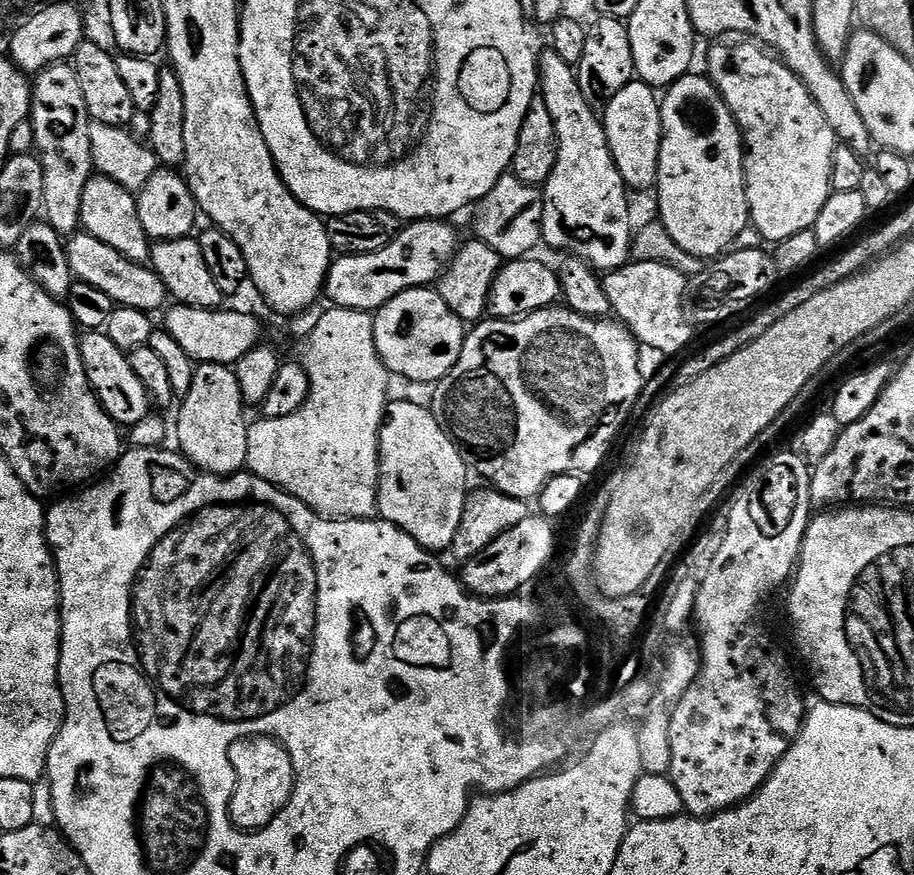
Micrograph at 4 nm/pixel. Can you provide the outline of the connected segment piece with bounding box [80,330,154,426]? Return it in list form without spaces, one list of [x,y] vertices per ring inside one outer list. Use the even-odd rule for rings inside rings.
[[[85,331],[80,336],[80,353],[82,366],[86,366],[86,378],[96,391],[100,405],[110,414],[110,418],[121,426],[131,426],[142,422],[154,408],[148,397],[146,386],[138,379],[138,374],[130,367],[125,349],[119,348],[103,331]]]

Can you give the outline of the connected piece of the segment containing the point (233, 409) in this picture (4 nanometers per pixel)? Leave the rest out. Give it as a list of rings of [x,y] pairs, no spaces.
[[[200,364],[197,369],[197,372],[191,373],[190,390],[179,401],[180,413],[176,416],[176,424],[174,420],[174,440],[176,436],[177,442],[180,443],[179,451],[202,471],[215,476],[235,476],[237,472],[245,471],[248,462],[250,420],[244,417],[246,405],[242,386],[236,377],[235,367],[226,364]]]

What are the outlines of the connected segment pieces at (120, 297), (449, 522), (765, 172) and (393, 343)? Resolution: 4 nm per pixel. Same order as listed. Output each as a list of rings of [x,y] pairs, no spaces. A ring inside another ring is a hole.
[[[85,230],[77,231],[76,234],[72,241],[67,241],[66,247],[70,270],[79,283],[96,287],[121,308],[133,308],[139,312],[156,314],[156,311],[159,313],[169,303],[170,297],[162,278],[152,271],[147,263],[128,260],[118,250],[112,249],[105,242],[100,242]]]
[[[393,399],[389,403],[385,414],[384,424],[380,427],[380,484],[376,488],[376,506],[378,509],[379,519],[390,522],[394,526],[398,526],[406,534],[410,534],[410,538],[414,538],[414,542],[418,542],[423,548],[428,549],[433,554],[444,554],[444,551],[451,546],[456,540],[456,535],[461,535],[462,525],[466,520],[466,509],[468,507],[468,494],[470,485],[468,485],[468,476],[470,477],[470,469],[465,464],[462,454],[456,449],[456,444],[448,437],[446,431],[436,420],[436,415],[432,413],[431,407],[415,404],[412,400],[396,400]]]
[[[716,42],[712,49],[708,52],[708,69],[706,75],[712,81],[719,92],[724,95],[724,100],[730,106],[730,110],[734,114],[734,118],[740,127],[740,135],[744,137],[744,181],[746,182],[746,194],[748,195],[748,214],[750,217],[751,227],[755,228],[760,234],[761,241],[779,242],[786,238],[791,238],[793,234],[802,234],[802,230],[807,228],[815,229],[818,214],[822,214],[822,206],[826,206],[829,196],[832,195],[832,183],[830,182],[830,170],[832,169],[832,159],[834,158],[834,150],[837,146],[836,131],[830,126],[830,122],[826,122],[826,118],[822,114],[822,110],[814,102],[814,98],[806,90],[803,80],[794,75],[791,70],[784,65],[784,61],[771,51],[765,50],[756,42],[740,42],[736,49],[732,49],[730,45],[724,44],[728,42]]]
[[[431,287],[411,288],[398,294],[378,309],[372,325],[376,353],[393,377],[405,376],[416,384],[432,386],[456,365],[462,354],[465,321],[458,319],[439,291]]]

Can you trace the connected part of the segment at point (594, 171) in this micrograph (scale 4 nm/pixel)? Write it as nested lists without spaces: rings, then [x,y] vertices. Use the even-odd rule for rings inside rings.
[[[545,50],[545,52],[541,51],[539,53],[538,92],[546,102],[546,110],[550,110],[550,118],[554,118],[554,126],[556,127],[556,161],[554,162],[554,170],[550,174],[548,181],[542,186],[544,209],[542,210],[541,230],[543,232],[543,243],[545,245],[549,244],[552,248],[557,248],[558,251],[564,252],[563,254],[567,254],[569,257],[584,260],[591,269],[600,274],[613,272],[616,268],[622,268],[625,264],[629,263],[630,257],[634,252],[634,227],[632,228],[632,216],[634,216],[634,212],[628,206],[629,189],[626,187],[622,174],[610,154],[610,146],[604,133],[604,121],[598,115],[597,109],[586,102],[586,98],[582,94],[582,86],[580,85],[580,77],[577,69],[571,64],[562,62],[560,55],[554,51]]]

